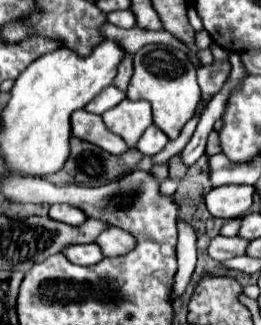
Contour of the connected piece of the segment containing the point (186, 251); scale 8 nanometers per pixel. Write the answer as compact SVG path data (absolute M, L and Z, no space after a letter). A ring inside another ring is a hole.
M183 219L177 221L177 229L179 229L179 243L177 243L179 269L175 273L173 297L179 297L185 291L185 287L191 279L191 273L195 269L195 261L197 261L197 235L195 235L195 229Z

